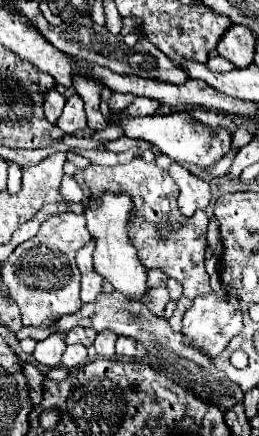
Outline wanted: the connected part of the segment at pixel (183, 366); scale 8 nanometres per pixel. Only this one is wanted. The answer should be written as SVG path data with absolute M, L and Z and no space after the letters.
M101 293L97 297L97 301L91 303L83 303L83 307L79 309L79 313L75 315L67 315L61 317L51 329L37 329L37 327L23 327L21 331L17 331L17 339L25 339L25 337L33 337L37 341L45 339L49 333L53 331L69 331L73 327L93 327L95 331L103 331L103 329L113 329L113 333L117 335L125 335L131 337L135 341L139 341L145 349L147 349L147 361L161 373L165 373L171 381L177 381L181 385L185 385L185 389L191 389L197 397L201 397L207 403L217 405L219 409L227 411L229 407L233 407L235 403L243 401L243 391L239 389L239 385L231 383L223 371L219 371L213 361L205 355L205 353L197 353L193 347L183 345L183 339L179 333L175 333L167 319L153 315L149 309L145 309L145 305L139 305L137 301L129 301L129 297L125 297L123 293Z

